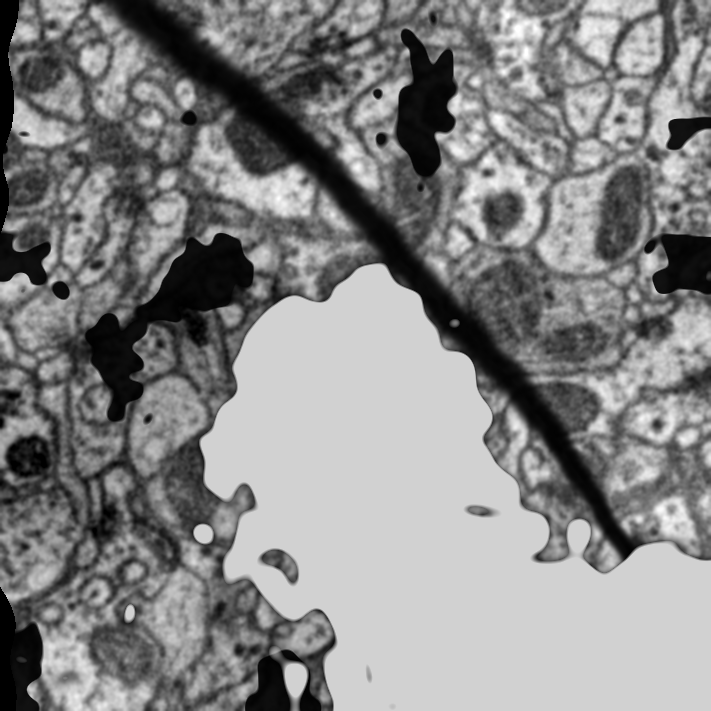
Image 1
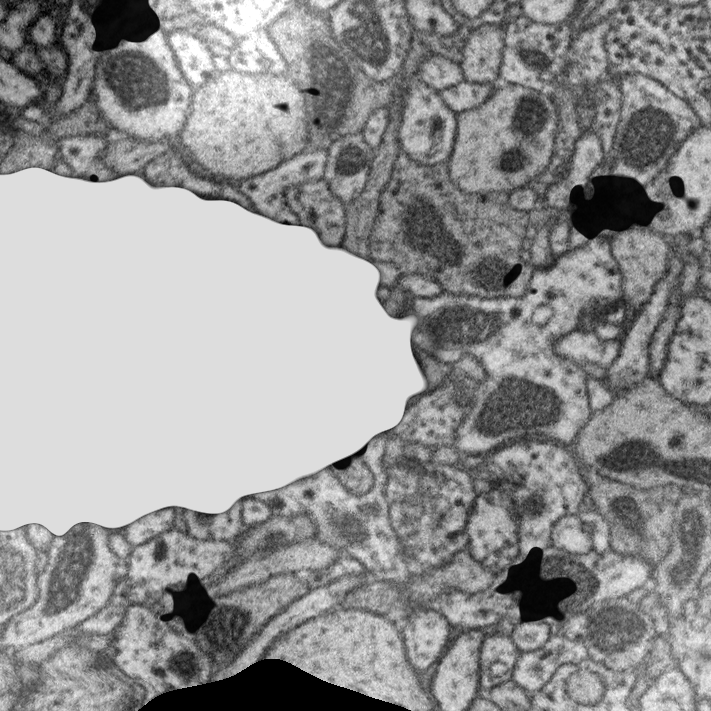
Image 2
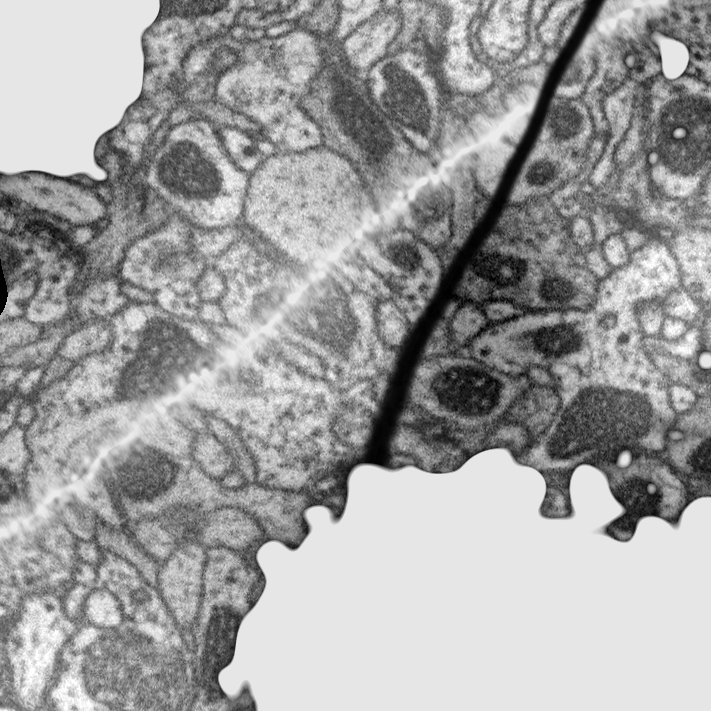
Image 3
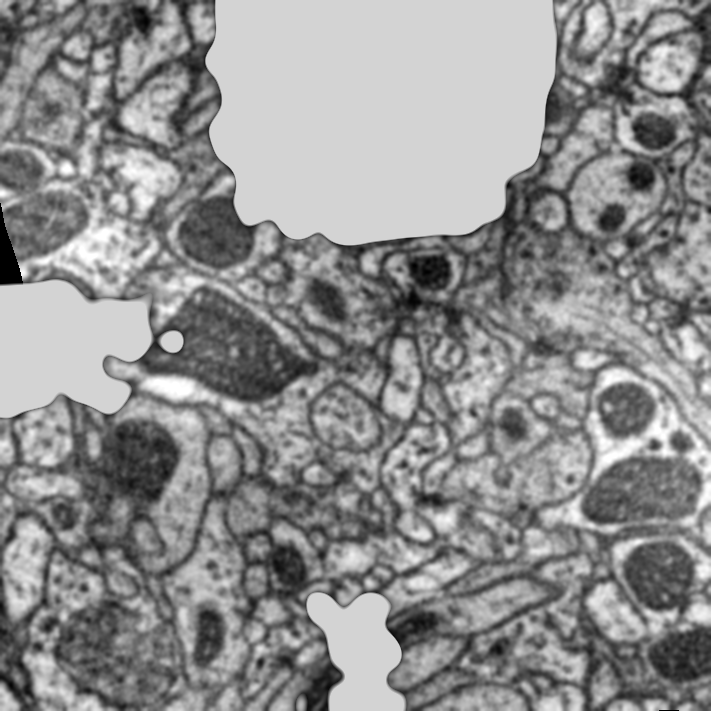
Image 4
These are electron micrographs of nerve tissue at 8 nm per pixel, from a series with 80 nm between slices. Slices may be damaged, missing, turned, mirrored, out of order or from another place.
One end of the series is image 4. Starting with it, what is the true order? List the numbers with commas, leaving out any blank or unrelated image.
4, 3, 2, 1

